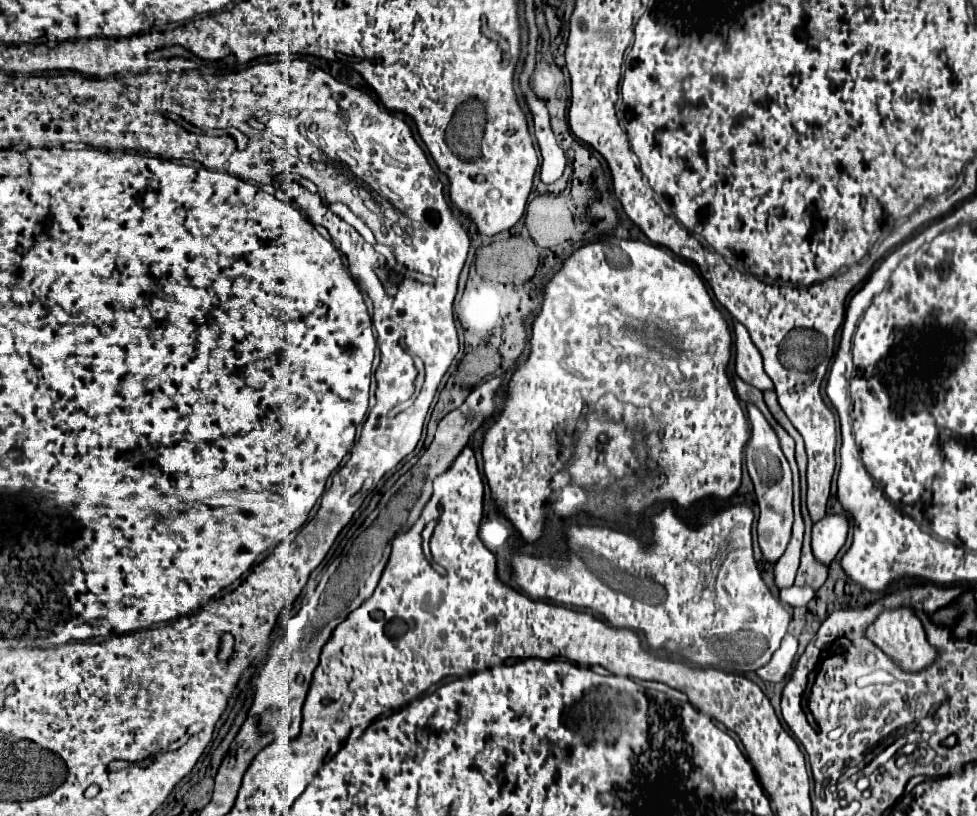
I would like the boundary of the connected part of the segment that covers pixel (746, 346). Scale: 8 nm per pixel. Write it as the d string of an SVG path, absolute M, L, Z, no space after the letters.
M732 319L734 325L734 347L736 347L736 373L750 385L754 385L760 391L772 389L772 381L762 369L762 355L752 343L748 331Z

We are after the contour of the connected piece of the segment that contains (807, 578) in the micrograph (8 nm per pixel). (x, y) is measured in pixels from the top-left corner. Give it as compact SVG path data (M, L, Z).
M806 535L806 545L802 551L800 569L796 575L796 585L810 585L812 589L820 589L828 577L828 565L820 563L810 551L810 539Z

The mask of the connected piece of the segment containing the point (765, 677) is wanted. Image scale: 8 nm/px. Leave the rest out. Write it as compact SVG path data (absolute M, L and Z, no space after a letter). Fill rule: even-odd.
M786 635L782 639L782 645L778 647L778 651L772 655L770 663L766 663L764 667L760 667L756 671L756 675L762 679L762 681L772 681L772 683L778 683L782 681L790 669L792 669L792 663L794 663L794 655L798 651L798 637L794 635Z

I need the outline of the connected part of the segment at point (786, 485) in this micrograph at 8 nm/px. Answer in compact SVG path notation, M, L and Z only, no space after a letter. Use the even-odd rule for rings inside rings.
M748 403L748 421L750 421L750 439L746 445L746 467L754 483L756 503L760 509L757 521L757 534L760 549L768 561L778 561L792 537L792 471L780 449L776 431L770 427L766 417L754 403Z

